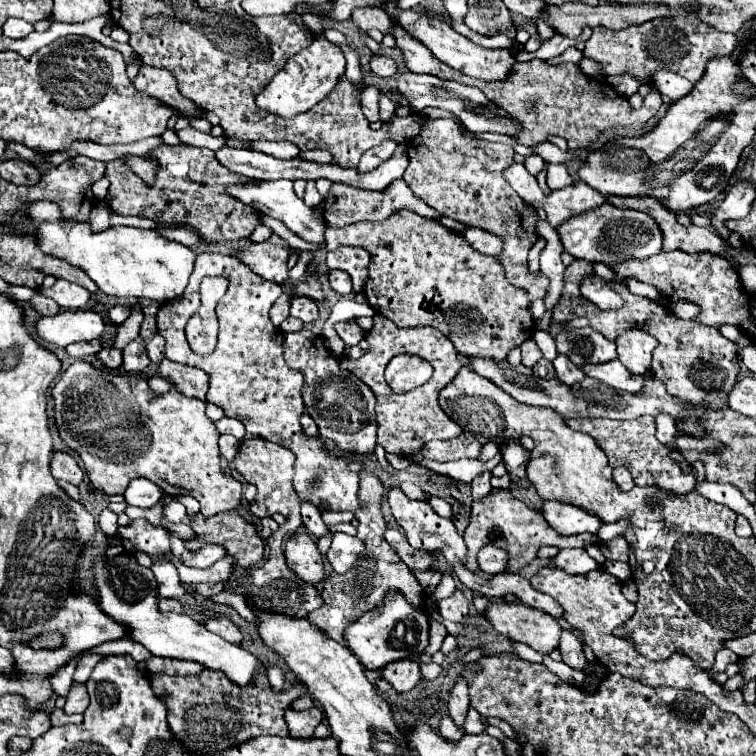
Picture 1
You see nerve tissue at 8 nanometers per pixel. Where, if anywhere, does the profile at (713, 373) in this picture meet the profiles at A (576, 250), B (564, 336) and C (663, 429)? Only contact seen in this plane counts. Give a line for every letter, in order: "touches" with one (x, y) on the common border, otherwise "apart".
A: touches (583, 259)
B: touches (601, 333)
C: touches (676, 430)

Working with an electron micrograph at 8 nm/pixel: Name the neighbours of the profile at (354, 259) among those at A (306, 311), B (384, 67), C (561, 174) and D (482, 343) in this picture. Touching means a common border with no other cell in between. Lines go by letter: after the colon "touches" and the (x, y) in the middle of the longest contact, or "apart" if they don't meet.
A: apart
B: apart
C: apart
D: touches (364, 249)

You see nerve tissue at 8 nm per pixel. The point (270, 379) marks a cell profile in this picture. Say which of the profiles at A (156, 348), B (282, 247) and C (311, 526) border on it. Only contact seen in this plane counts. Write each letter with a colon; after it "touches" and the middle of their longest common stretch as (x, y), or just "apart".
A: touches (164, 344)
B: touches (254, 272)
C: touches (312, 504)

